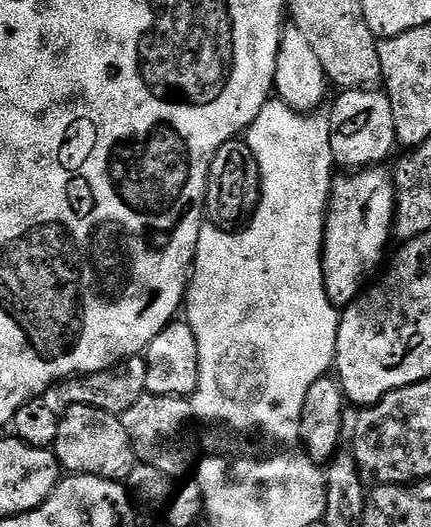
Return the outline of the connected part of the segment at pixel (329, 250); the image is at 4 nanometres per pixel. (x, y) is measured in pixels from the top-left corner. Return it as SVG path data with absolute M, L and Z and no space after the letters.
M375 165L353 173L338 173L330 185L330 199L326 208L326 229L322 233L322 280L332 306L345 309L364 290L366 278L378 267L386 242L392 239L394 225L394 180L389 170Z

